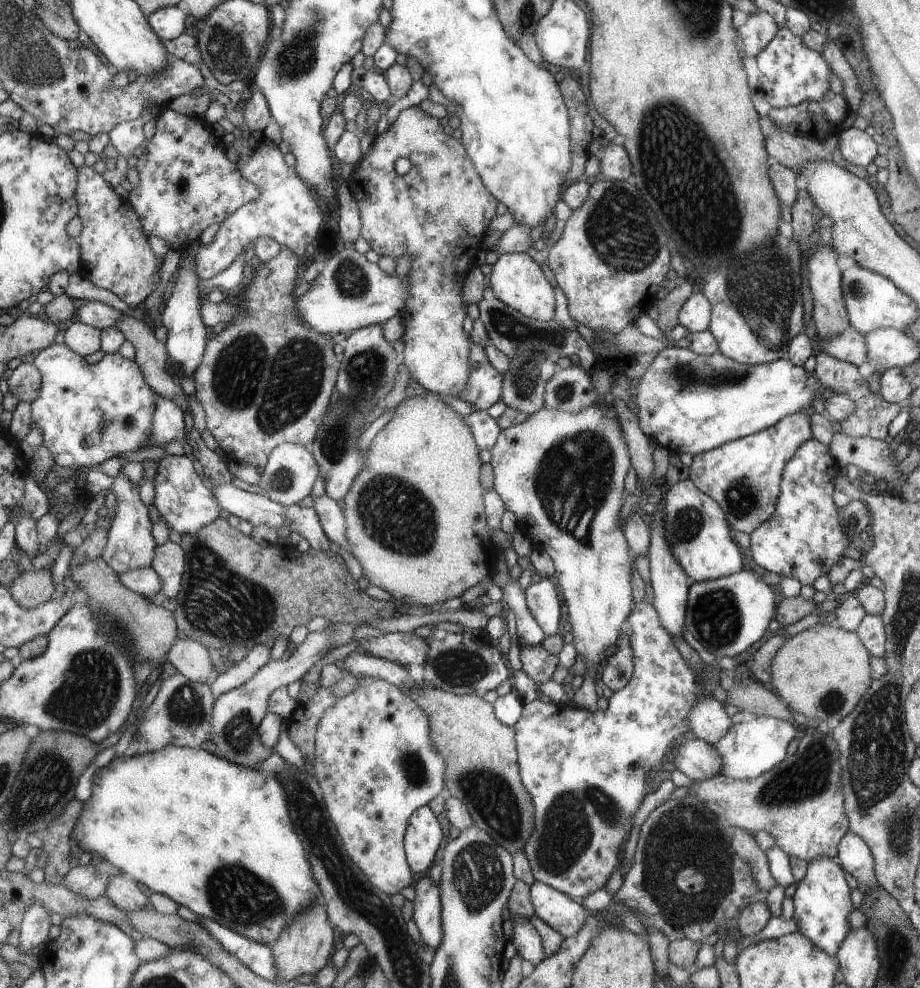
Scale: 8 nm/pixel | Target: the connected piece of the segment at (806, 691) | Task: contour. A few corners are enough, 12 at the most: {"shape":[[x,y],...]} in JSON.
{"shape":[[815,625],[770,664],[801,717],[845,718],[872,681],[856,631]]}

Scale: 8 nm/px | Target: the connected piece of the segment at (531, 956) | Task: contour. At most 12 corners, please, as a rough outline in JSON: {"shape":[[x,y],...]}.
{"shape":[[512,918],[516,953],[534,966],[546,954],[528,918]]}

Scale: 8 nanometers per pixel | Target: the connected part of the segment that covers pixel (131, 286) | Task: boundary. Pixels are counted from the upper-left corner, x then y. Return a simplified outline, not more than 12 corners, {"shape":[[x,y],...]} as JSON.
{"shape":[[78,168],[80,274],[140,307],[161,264],[142,217]]}

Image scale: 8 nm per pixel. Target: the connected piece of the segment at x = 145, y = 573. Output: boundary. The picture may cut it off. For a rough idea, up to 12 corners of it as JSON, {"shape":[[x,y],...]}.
{"shape":[[153,568],[117,573],[131,590],[165,602],[163,581]]}

